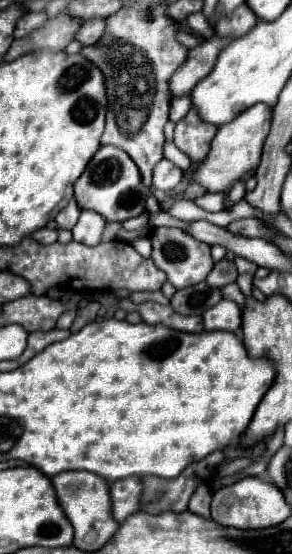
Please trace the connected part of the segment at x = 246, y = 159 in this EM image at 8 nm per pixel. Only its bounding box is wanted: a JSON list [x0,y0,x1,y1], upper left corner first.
[191,105,271,193]

